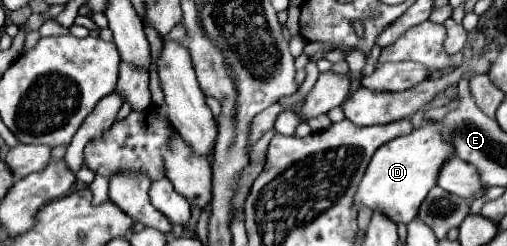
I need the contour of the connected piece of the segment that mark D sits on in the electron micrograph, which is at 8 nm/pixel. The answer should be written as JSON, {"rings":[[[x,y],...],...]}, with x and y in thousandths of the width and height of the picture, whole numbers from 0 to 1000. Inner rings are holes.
{"rings":[[[838,496],[830,520],[815,528],[803,553],[787,553],[763,585],[755,585],[732,642],[724,699],[704,764],[700,846],[716,837],[732,854],[755,862],[779,911],[807,911],[838,813],[842,780],[862,748],[862,707],[870,667],[893,634],[893,602],[874,577],[862,504]]]}

